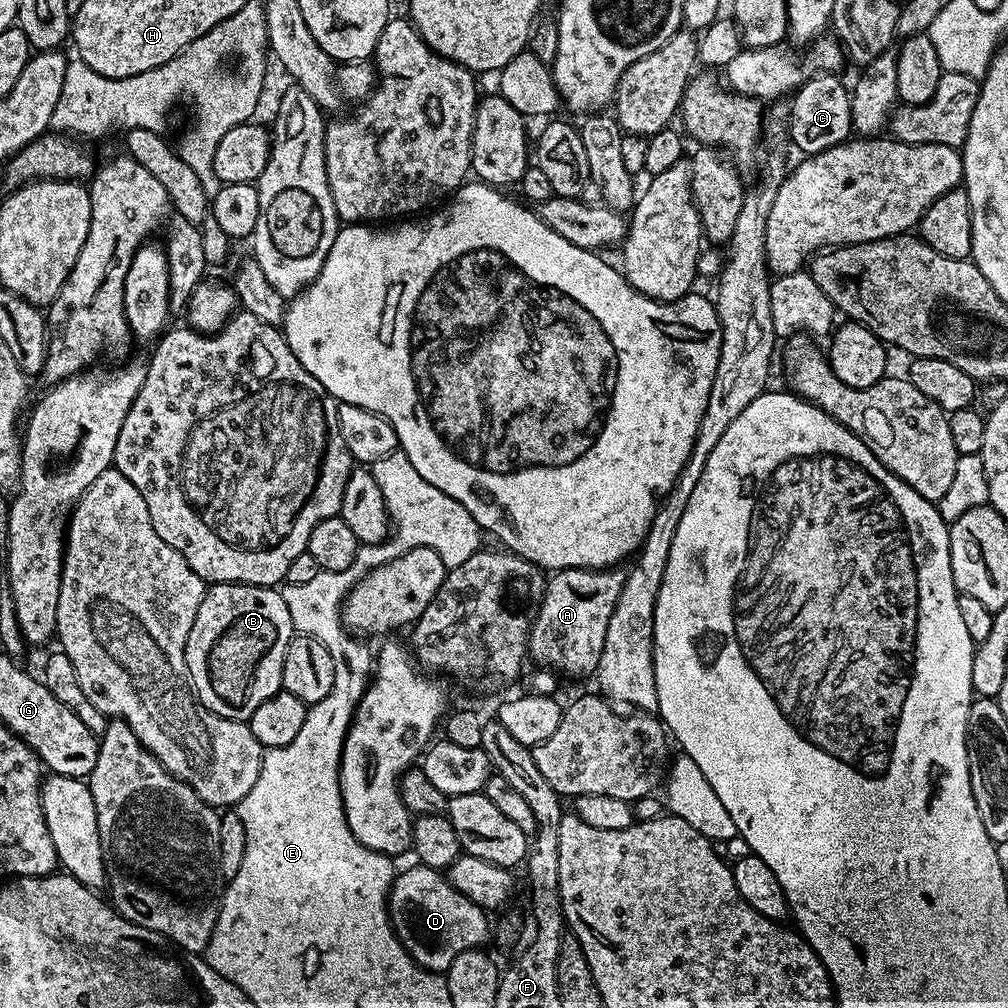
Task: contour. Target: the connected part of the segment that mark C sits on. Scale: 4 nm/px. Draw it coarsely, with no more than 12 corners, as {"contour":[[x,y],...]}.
{"contour":[[821,72],[795,89],[790,144],[813,156],[853,135],[849,85]]}

